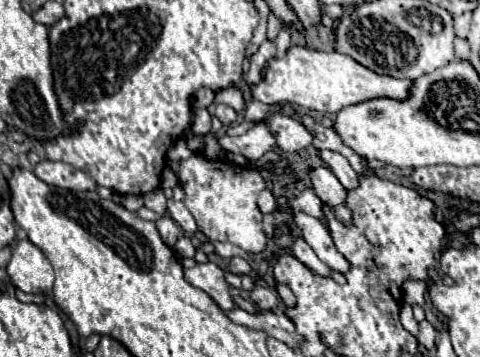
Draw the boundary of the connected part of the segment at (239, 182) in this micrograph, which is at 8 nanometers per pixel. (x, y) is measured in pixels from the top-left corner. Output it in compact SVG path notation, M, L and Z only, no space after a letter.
M193 155L179 161L177 177L185 191L183 203L195 217L199 231L203 231L211 241L229 241L247 253L265 251L269 237L263 231L263 213L257 207L257 197L265 189L265 179L257 169Z

